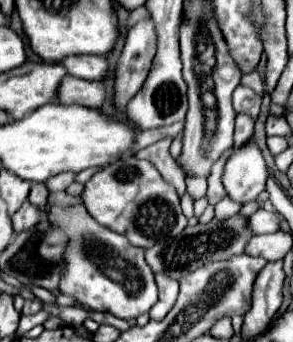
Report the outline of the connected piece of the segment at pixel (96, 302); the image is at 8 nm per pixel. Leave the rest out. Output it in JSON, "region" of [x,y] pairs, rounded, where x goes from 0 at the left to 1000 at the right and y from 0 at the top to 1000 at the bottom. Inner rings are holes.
{"region":[[[174,599],[160,640],[174,664],[208,670],[235,699],[215,734],[222,787],[201,822],[215,863],[249,868],[297,909],[358,909],[427,939],[468,933],[536,886],[536,833],[495,763],[495,728],[447,716],[413,681],[331,652],[283,599]]]}

